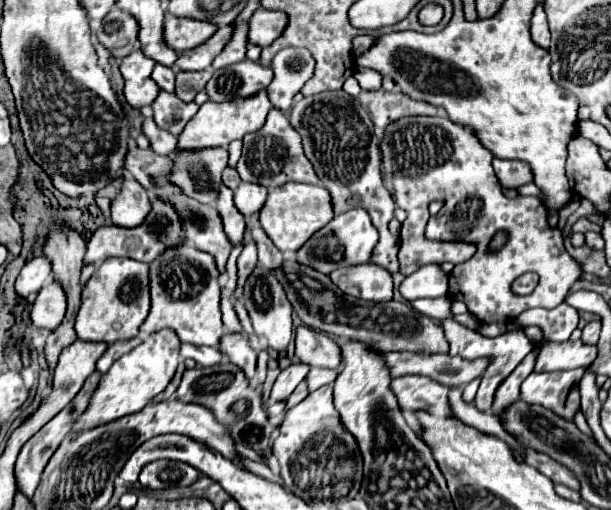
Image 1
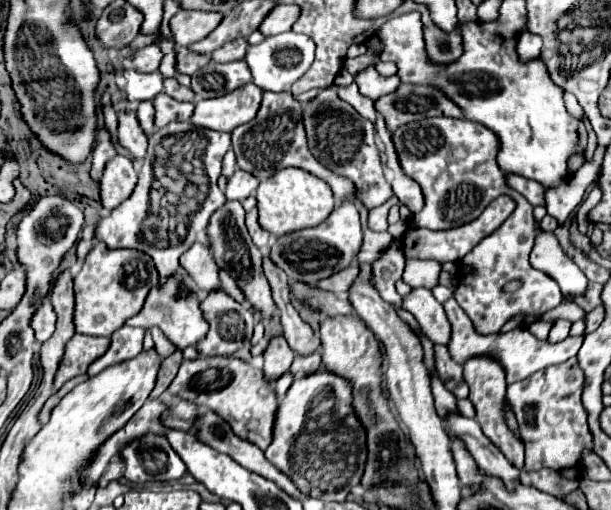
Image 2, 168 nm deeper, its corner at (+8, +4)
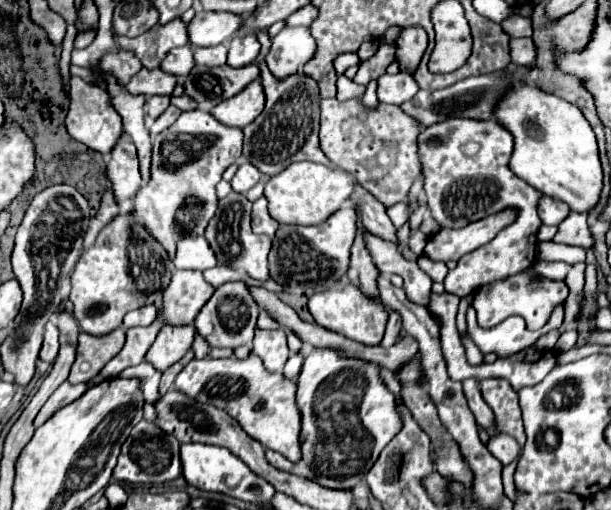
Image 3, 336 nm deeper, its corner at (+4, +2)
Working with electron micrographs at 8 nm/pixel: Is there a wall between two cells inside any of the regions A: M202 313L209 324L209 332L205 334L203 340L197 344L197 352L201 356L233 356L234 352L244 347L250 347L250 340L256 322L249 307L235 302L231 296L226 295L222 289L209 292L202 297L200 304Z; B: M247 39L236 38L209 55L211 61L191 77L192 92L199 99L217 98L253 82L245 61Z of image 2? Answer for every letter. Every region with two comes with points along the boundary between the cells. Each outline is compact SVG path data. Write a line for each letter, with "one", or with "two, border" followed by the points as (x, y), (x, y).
A: one
B: two, border (244, 59), (226, 62), (211, 61)

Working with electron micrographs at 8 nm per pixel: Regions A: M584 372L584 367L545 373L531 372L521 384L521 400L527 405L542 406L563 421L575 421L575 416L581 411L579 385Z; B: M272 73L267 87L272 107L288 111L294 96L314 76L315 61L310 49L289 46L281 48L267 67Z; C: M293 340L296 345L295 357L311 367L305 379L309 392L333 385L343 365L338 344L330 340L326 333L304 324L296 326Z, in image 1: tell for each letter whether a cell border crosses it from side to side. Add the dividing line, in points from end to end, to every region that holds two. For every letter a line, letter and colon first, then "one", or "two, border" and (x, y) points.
A: one
B: one
C: two, border (311, 367), (327, 367), (338, 371)

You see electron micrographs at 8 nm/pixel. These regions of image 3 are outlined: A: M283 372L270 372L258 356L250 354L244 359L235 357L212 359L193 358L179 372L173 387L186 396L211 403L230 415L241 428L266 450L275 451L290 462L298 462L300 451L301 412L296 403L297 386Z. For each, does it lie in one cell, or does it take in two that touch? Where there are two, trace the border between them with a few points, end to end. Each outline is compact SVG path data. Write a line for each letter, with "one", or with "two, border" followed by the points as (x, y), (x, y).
A: one

